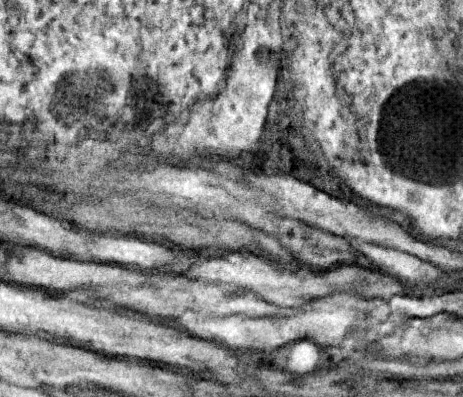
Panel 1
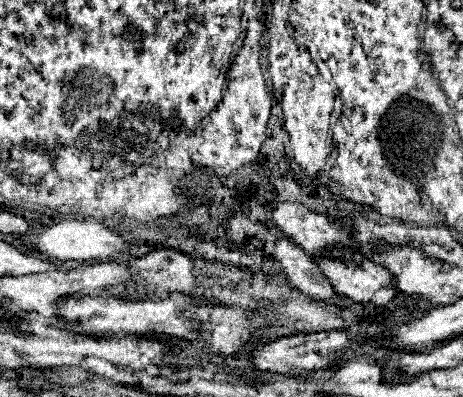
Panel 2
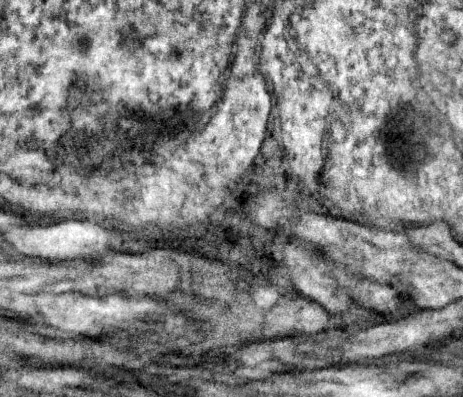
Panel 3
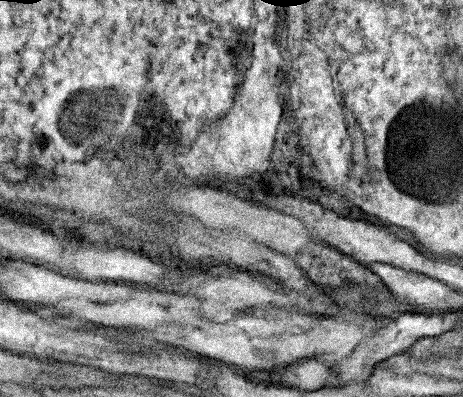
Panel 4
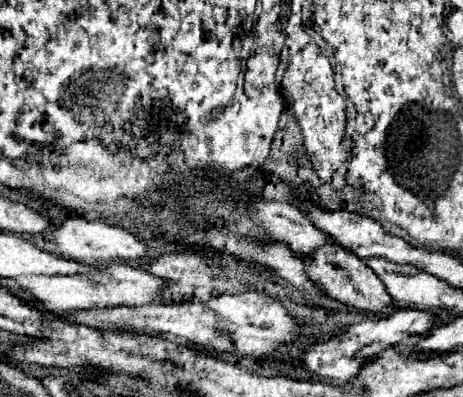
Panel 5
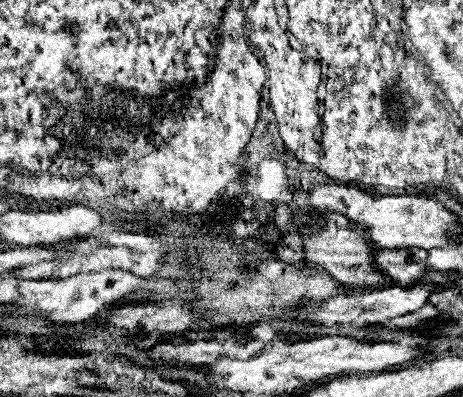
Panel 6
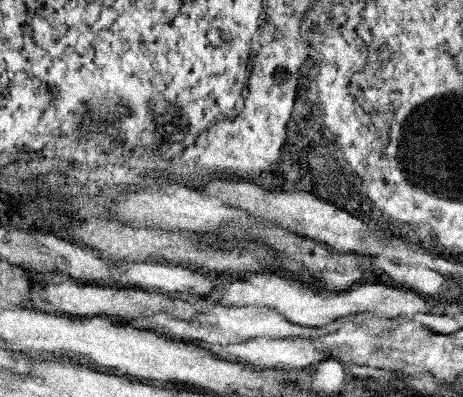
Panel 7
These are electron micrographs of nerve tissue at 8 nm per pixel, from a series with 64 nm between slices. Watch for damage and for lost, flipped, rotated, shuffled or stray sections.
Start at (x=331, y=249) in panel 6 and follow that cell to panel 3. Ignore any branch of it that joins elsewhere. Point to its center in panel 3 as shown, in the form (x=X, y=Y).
(x=313, y=276)

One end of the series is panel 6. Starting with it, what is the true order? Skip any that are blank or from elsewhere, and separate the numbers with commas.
6, 3, 2, 5, 4, 1, 7

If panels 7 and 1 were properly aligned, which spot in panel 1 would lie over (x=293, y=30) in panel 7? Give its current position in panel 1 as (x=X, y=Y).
(x=277, y=10)

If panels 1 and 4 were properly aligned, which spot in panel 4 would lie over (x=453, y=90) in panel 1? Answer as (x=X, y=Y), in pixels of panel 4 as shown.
(x=461, y=108)

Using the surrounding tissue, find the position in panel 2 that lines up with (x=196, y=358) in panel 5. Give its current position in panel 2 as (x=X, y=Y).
(x=198, y=354)

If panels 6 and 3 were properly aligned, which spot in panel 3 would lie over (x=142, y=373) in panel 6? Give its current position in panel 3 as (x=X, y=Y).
(x=129, y=393)

